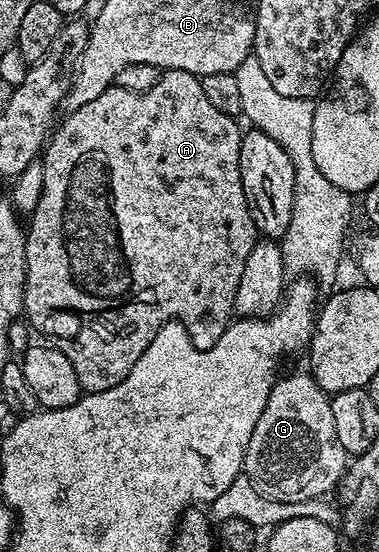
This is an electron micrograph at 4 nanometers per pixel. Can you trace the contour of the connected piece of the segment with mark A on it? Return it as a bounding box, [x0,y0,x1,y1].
[23,70,257,389]

